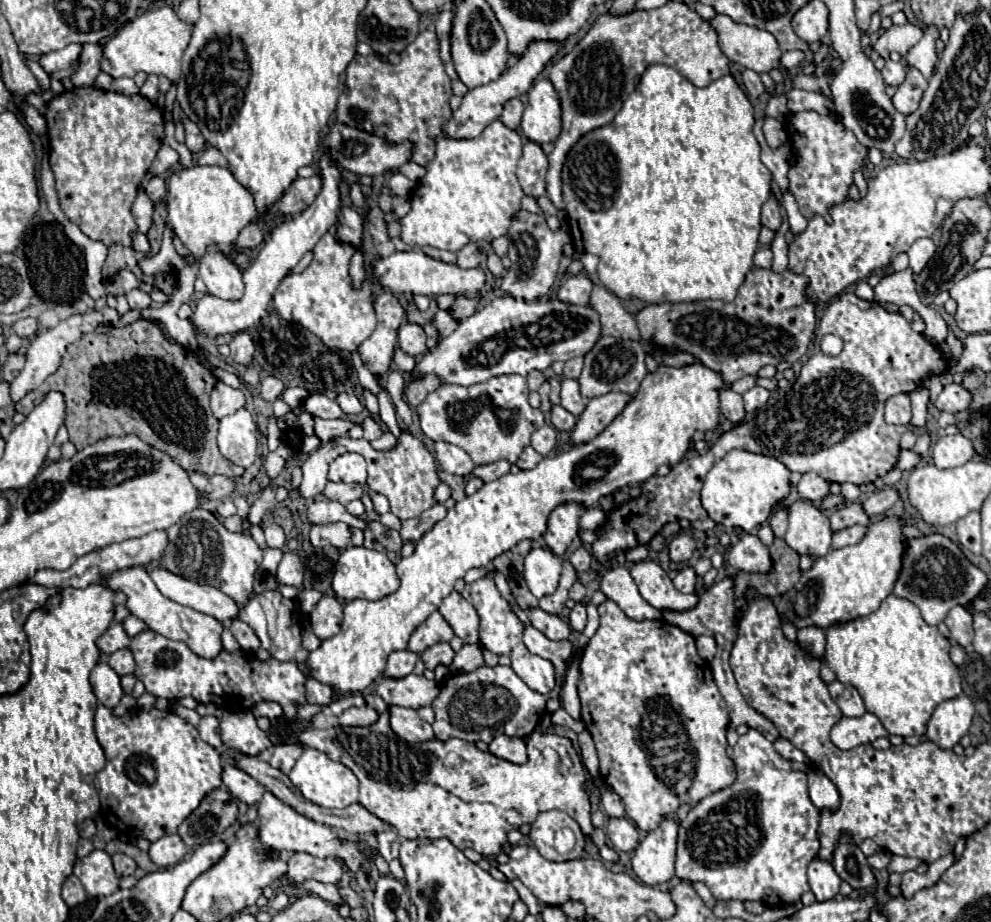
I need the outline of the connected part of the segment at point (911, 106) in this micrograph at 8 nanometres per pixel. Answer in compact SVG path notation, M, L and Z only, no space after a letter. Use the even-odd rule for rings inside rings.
M906 65L908 67L908 77L906 81L898 87L896 95L892 97L892 103L894 107L904 113L904 115L910 115L918 109L918 103L920 103L920 97L928 85L928 79L914 67Z

